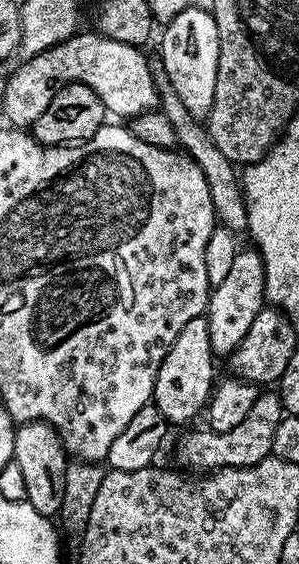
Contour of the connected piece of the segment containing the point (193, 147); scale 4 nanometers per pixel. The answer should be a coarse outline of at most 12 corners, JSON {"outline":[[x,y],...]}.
{"outline":[[155,71],[159,107],[178,146],[205,173],[216,220],[246,232],[236,164],[213,145],[178,90]]}

